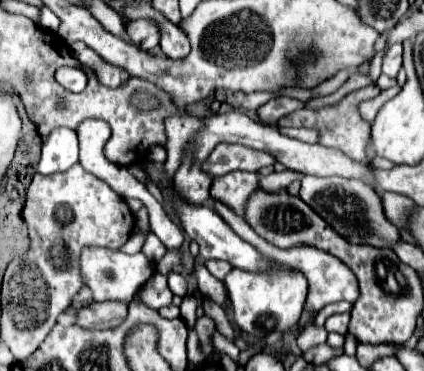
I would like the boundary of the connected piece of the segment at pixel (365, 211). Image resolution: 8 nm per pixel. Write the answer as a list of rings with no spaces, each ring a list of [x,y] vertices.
[[[312,177],[302,179],[302,201],[318,211],[332,229],[342,233],[350,243],[366,243],[374,247],[392,247],[394,239],[400,237],[398,229],[386,221],[382,205],[378,205],[378,193],[360,179],[344,177]]]

